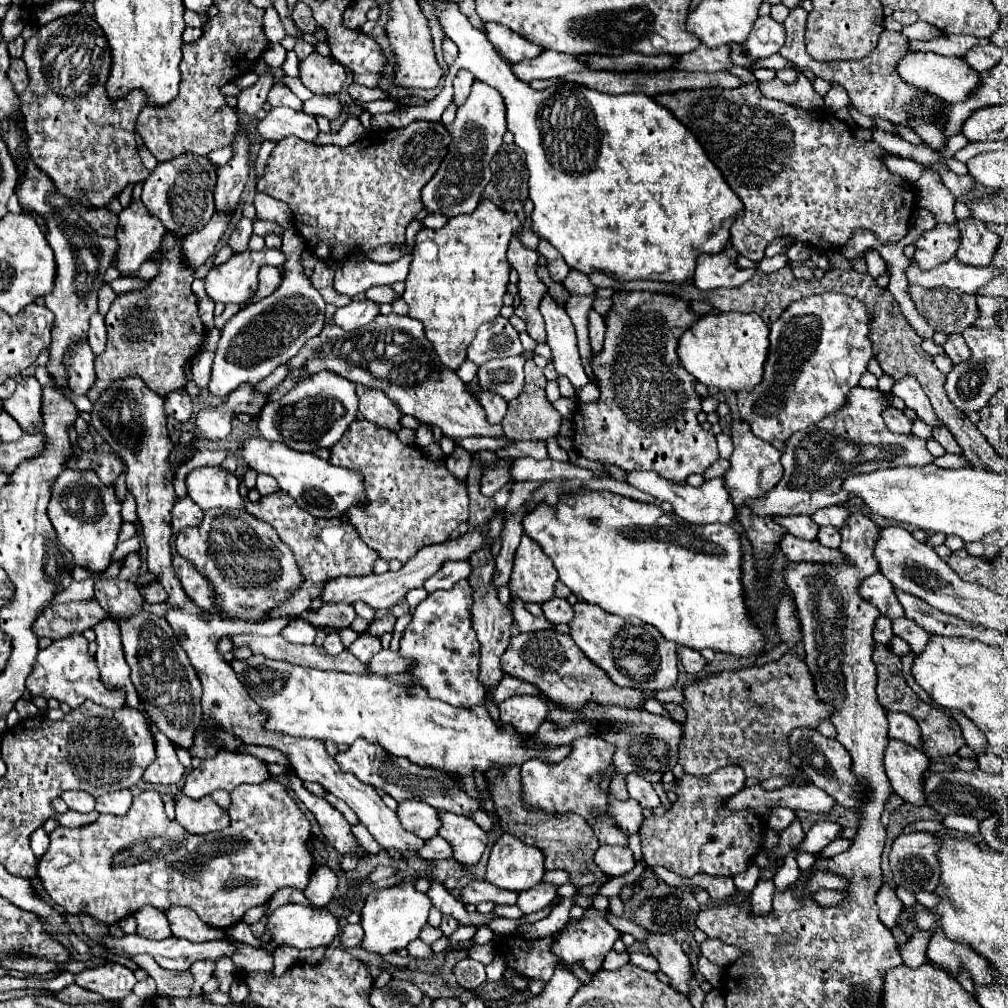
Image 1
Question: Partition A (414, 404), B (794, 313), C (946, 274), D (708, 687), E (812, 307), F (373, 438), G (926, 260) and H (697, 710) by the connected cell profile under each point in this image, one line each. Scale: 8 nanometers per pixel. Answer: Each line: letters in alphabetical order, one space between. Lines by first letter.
A
B E
C
D H
F
G

